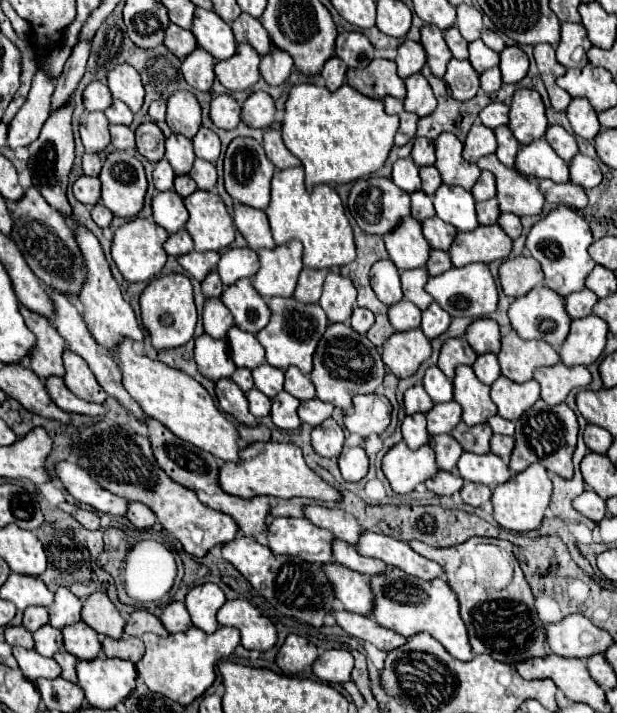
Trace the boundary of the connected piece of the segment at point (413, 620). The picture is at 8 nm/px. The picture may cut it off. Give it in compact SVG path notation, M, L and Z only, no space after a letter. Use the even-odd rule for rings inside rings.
M388 569L388 573L372 577L372 591L374 591L374 619L404 637L414 637L418 633L430 633L436 637L446 651L460 659L470 661L474 657L466 625L458 611L456 593L448 587L446 581L418 581L418 577L410 577L400 573L400 569Z

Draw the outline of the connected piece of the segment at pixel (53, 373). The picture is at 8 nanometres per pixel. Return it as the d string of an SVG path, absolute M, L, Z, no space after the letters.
M22 307L22 317L26 321L26 327L36 335L38 349L34 349L32 361L32 371L38 373L38 377L48 379L48 377L64 377L66 369L62 363L62 353L66 349L66 341L62 341L60 333L46 321L46 317L32 315L26 307Z

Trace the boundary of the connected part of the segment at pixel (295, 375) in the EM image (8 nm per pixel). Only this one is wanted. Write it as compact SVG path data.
M288 367L286 381L284 381L284 389L290 391L300 401L314 399L316 397L316 391L314 391L314 385L312 385L310 377L304 375L298 367Z

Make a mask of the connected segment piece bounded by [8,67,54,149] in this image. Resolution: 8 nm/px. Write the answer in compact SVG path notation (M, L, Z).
M38 67L32 89L28 93L26 103L22 109L14 115L12 123L8 125L8 143L12 149L16 147L28 147L34 143L42 131L42 125L46 123L50 115L50 97L54 93L54 83L46 79L42 69Z

